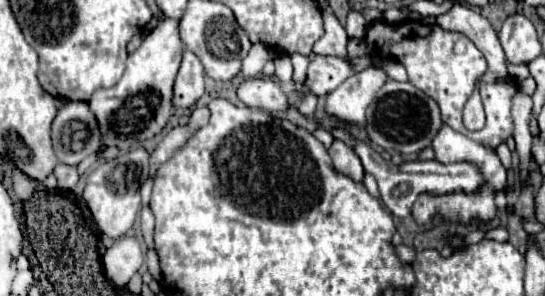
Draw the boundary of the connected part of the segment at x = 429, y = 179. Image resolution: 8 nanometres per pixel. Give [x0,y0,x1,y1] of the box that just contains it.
[327,127,485,217]

